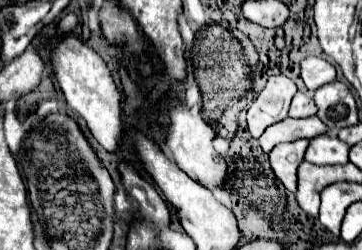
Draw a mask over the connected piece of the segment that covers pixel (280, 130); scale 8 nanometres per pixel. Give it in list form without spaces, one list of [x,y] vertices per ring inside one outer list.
[[[316,115],[314,117],[306,117],[306,119],[286,117],[284,121],[274,123],[272,127],[268,127],[262,133],[260,145],[262,145],[264,153],[270,153],[272,147],[278,145],[278,143],[288,143],[288,141],[314,137],[314,135],[324,135],[324,133],[330,133],[330,127],[326,127]]]

